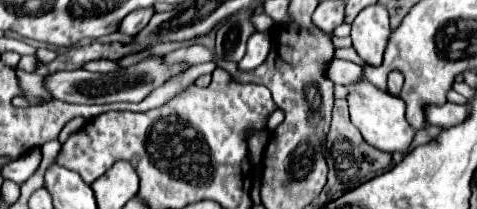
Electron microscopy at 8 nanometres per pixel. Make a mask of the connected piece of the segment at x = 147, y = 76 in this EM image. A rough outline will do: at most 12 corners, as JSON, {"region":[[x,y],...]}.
{"region":[[152,56],[120,72],[58,70],[44,76],[68,104],[140,102],[184,72]]}

